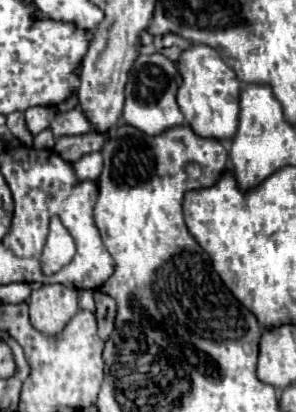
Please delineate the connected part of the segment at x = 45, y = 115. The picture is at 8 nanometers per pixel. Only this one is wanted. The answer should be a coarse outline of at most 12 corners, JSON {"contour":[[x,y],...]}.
{"contour":[[33,106],[25,110],[31,134],[49,128],[55,118],[53,108]]}

